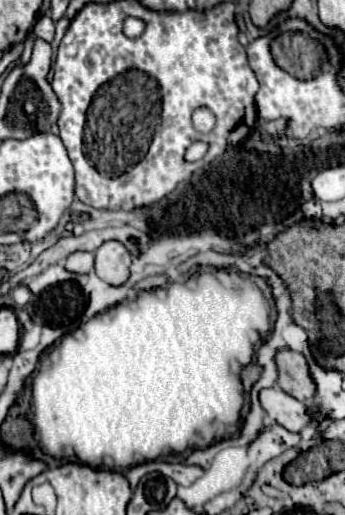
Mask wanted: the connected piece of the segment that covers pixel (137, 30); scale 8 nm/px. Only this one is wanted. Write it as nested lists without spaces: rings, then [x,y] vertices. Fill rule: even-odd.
[[[128,16],[124,20],[124,34],[128,38],[136,38],[142,34],[142,20],[140,18],[134,18],[134,16]]]

